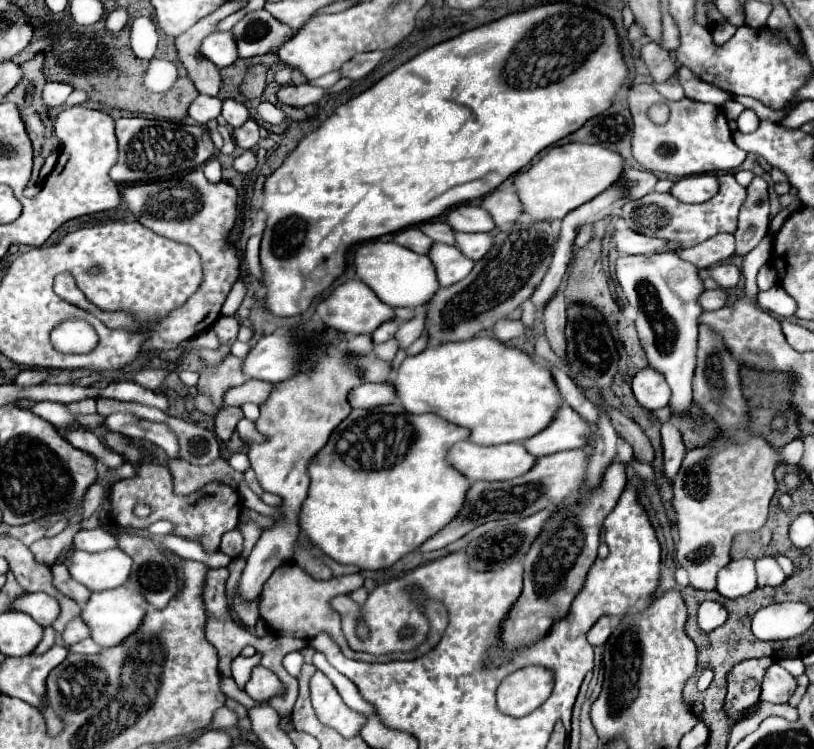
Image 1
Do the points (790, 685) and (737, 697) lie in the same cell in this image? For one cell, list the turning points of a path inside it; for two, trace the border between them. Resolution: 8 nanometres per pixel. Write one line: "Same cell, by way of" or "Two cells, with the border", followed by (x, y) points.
Two cells, with the border (759, 701), (759, 697), (761, 694), (761, 683), (764, 679), (765, 671), (772, 664), (774, 664), (776, 660)

